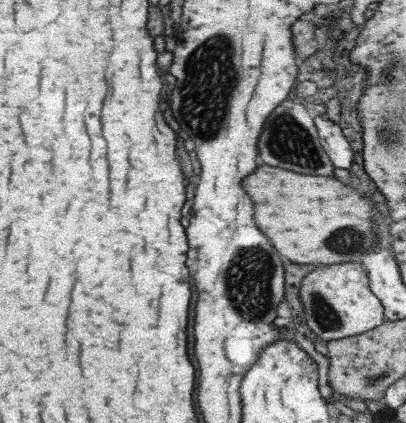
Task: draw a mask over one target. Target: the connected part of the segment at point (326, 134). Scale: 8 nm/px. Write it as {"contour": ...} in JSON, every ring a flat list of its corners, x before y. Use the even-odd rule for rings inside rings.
{"contour":[[313,114,321,145,327,152,327,157,333,162,333,167,349,170,353,163,353,149,345,138,341,127,326,116]]}

